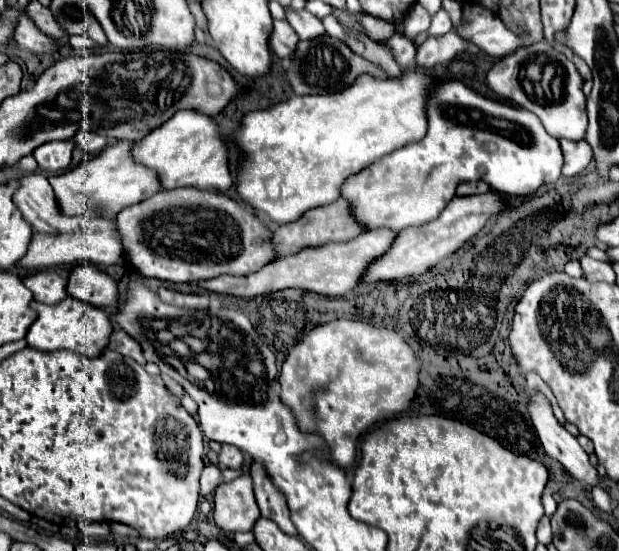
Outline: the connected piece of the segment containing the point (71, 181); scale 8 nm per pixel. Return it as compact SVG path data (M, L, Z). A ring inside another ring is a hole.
M118 141L114 145L108 145L94 159L84 161L76 169L62 173L62 175L52 175L50 177L52 189L56 193L62 213L66 213L66 215L86 215L86 213L96 215L92 209L96 205L104 205L104 213L100 213L100 215L114 219L120 213L120 209L124 209L128 205L136 205L144 199L156 195L158 191L162 191L162 185L160 185L160 179L156 177L156 173L152 173L152 169L132 161L132 145L134 143L130 143L130 141Z

